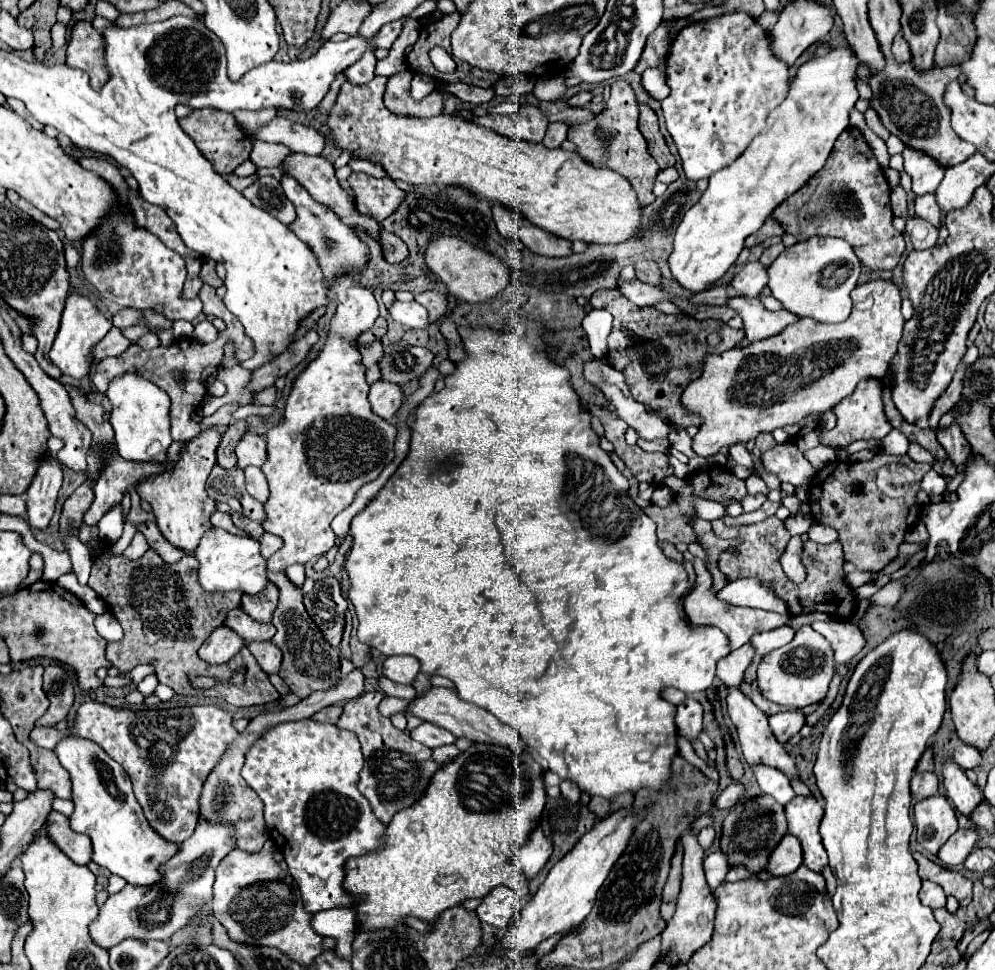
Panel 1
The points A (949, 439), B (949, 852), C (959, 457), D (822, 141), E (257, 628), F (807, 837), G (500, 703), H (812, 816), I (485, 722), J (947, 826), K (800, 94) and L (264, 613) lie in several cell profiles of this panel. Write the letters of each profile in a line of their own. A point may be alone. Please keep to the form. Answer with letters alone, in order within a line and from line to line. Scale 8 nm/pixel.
A C
B
D K
E
F H
G
I
J
L

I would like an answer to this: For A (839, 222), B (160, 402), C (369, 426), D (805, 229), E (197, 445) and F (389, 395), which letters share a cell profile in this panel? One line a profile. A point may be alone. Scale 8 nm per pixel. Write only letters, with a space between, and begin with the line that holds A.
A D
B
C
E
F

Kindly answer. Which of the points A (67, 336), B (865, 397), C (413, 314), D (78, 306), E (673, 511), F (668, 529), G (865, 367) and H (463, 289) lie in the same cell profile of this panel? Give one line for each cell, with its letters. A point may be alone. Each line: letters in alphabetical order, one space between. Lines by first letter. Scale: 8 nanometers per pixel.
A D
B
C
E F
G
H

